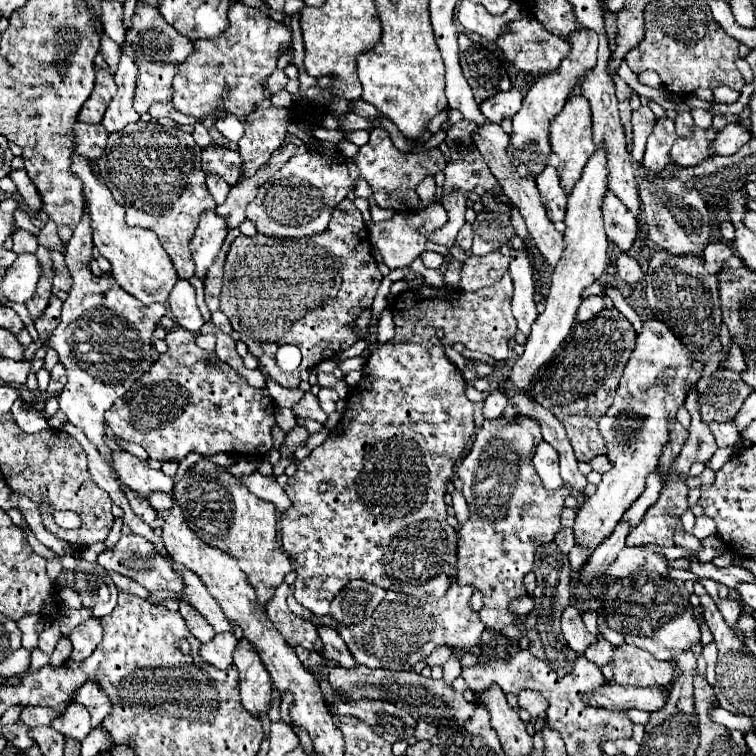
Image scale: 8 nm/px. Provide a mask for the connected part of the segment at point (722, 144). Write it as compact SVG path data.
M727 124L717 140L713 142L715 154L717 156L731 156L735 152L739 152L739 148L743 148L743 144L747 144L747 140L751 140L751 132L741 126L741 124Z

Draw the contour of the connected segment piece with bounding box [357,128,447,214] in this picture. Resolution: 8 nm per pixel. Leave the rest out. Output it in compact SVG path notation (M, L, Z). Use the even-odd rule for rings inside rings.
M375 128L371 130L369 142L361 146L357 154L357 164L361 170L361 178L365 178L371 184L373 198L381 208L389 208L401 214L413 214L419 208L419 196L415 194L417 184L423 178L441 172L447 166L447 160L439 148L427 152L399 152L391 142L389 132L385 128Z

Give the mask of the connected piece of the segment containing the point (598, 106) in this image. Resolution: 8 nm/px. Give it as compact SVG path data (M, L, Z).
M597 64L585 78L581 84L581 94L589 100L591 104L591 112L593 112L593 140L597 148L603 148L607 152L607 162L609 162L609 186L611 192L615 192L615 196L635 214L635 218L639 220L641 214L641 202L637 196L637 178L635 178L635 170L633 170L633 156L627 150L627 142L625 142L625 132L619 120L619 110L617 110L617 98L615 98L615 84L607 72L607 64Z

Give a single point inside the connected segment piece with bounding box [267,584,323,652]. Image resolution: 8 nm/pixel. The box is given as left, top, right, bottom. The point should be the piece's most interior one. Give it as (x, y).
(297, 632)

